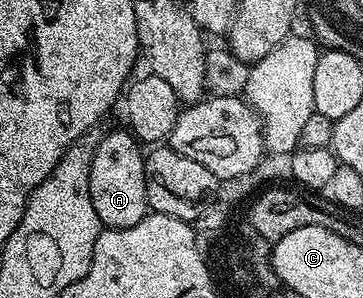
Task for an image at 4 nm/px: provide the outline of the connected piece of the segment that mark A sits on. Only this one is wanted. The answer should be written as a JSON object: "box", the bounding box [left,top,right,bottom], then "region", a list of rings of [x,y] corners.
{"box":[90,130,148,229],"region":[[[121,130],[110,131],[99,138],[90,166],[92,209],[96,209],[96,217],[106,229],[131,227],[148,214],[144,151],[129,130]]]}

